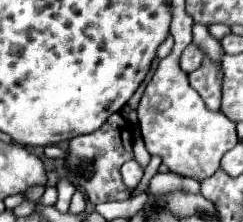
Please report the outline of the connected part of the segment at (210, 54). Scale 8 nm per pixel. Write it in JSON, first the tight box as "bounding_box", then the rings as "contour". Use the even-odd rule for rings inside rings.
{"bounding_box":[190,25,224,111],"contour":[[[194,25],[192,43],[200,45],[206,53],[206,59],[198,71],[190,73],[190,85],[200,93],[210,111],[220,111],[222,97],[222,57],[224,49],[218,39],[212,37],[206,25]]]}

